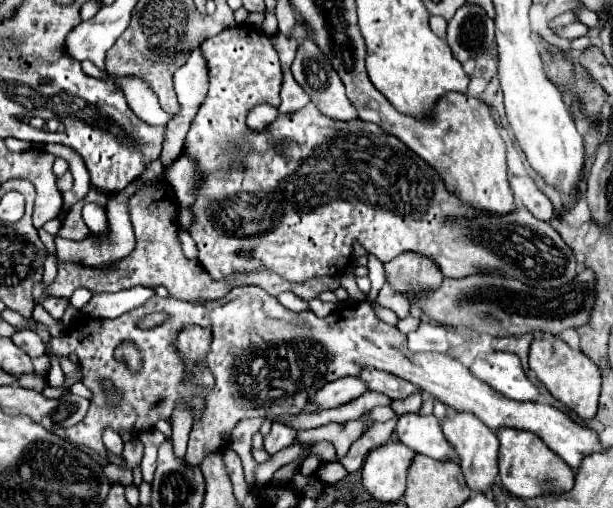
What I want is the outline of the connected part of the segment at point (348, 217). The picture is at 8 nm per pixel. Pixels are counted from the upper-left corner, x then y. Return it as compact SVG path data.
M237 26L237 28L229 28L219 32L217 36L207 38L201 46L199 46L205 62L207 62L207 70L209 70L209 92L203 100L203 104L199 106L197 116L191 122L189 134L185 138L183 144L183 154L191 156L197 164L197 168L201 170L201 186L197 192L195 202L191 204L193 210L193 224L191 224L191 238L197 244L197 252L199 252L199 264L203 266L203 270L213 278L213 280L221 280L227 278L233 270L241 270L241 268L257 268L257 266L265 266L271 270L277 270L279 276L287 282L307 282L311 278L323 278L323 276L341 276L347 268L347 260L353 254L353 246L355 242L359 242L369 254L377 256L383 264L393 260L395 256L403 254L403 252L415 252L421 256L427 256L429 260L435 260L435 264L439 266L439 270L443 272L445 278L463 278L469 274L475 274L477 270L503 270L507 276L521 280L523 284L531 284L537 288L559 288L567 282L571 282L577 274L577 264L575 264L575 256L571 252L571 248L567 248L567 244L561 240L561 236L553 230L553 226L549 222L541 222L537 220L531 212L527 212L525 208L515 210L511 214L505 216L493 216L493 214L485 214L485 212L475 212L467 206L463 206L459 202L459 198L451 192L445 190L443 180L439 178L439 174L425 164L415 152L411 152L399 138L387 134L385 130L381 130L377 124L371 122L363 122L363 120L349 120L349 122L339 122L333 120L329 116L323 116L315 104L307 104L301 111L293 114L280 114L275 122L271 122L265 130L257 132L257 130L249 130L245 124L245 116L247 112L261 104L261 102L269 102L272 106L278 107L281 103L281 66L279 66L279 58L277 52L273 50L271 38L263 36L261 32L257 32L251 26Z

